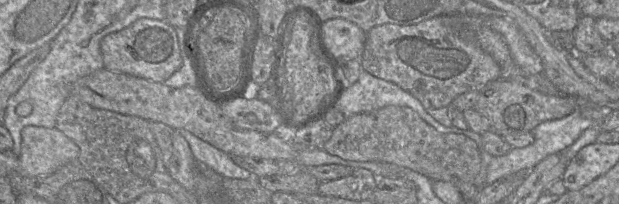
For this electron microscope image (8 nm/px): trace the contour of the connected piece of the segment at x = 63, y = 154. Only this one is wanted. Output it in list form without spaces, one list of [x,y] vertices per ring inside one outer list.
[[[27,126],[22,130],[22,146],[17,174],[47,176],[77,160],[78,145],[56,128]]]

